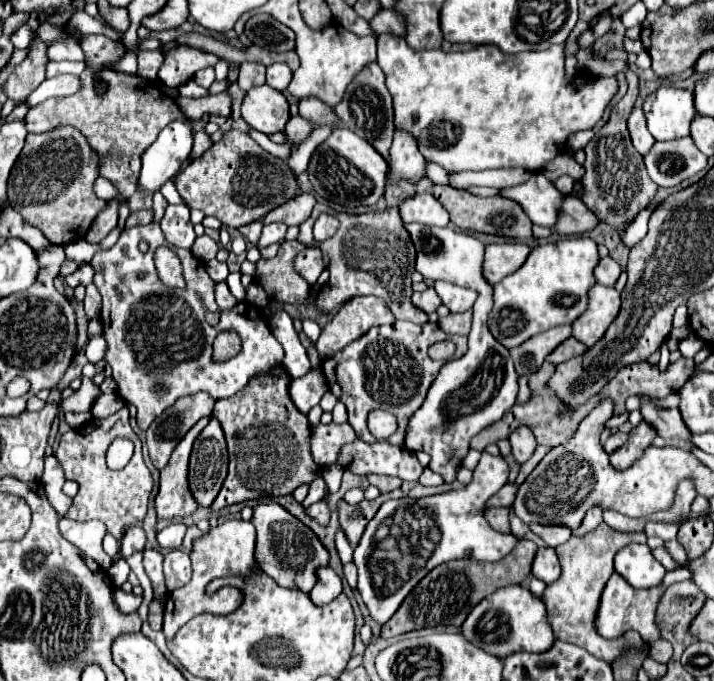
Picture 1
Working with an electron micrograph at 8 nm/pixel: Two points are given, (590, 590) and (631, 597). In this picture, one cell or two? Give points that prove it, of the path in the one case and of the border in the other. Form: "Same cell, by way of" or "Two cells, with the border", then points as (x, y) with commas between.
Two cells, with the border (616, 571), (613, 572), (609, 581), (605, 584), (601, 599), (598, 601), (597, 615), (594, 619), (594, 629), (597, 632)

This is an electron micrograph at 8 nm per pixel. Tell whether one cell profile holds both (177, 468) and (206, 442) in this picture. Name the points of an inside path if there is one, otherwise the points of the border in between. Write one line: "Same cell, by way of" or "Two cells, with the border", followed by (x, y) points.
Two cells, with the border (198, 505), (188, 481), (190, 455), (192, 454), (192, 447), (196, 442), (197, 436), (211, 421), (211, 417)

